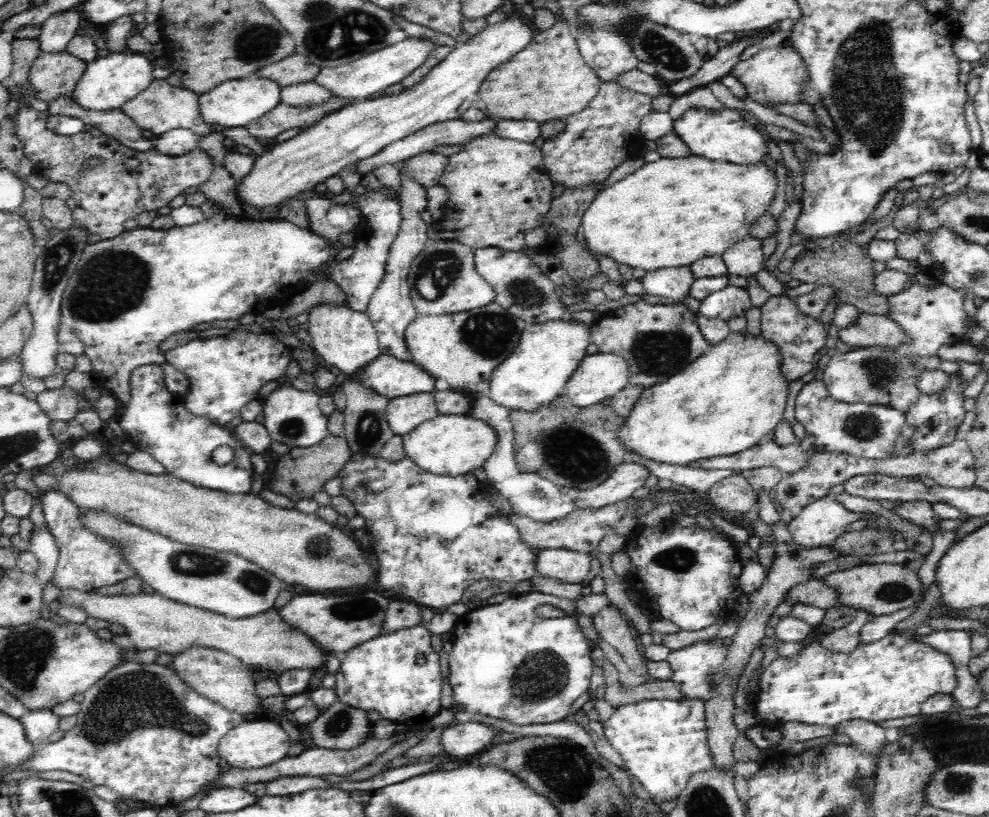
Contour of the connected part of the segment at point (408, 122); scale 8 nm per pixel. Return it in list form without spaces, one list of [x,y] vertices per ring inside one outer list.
[[[518,16],[488,26],[472,34],[468,42],[454,48],[444,61],[411,88],[404,89],[400,94],[361,99],[316,122],[314,126],[302,129],[293,138],[277,143],[257,155],[248,176],[239,181],[236,188],[238,204],[246,201],[260,207],[280,204],[290,198],[304,199],[304,192],[315,191],[316,185],[337,176],[349,164],[380,152],[388,144],[426,126],[461,119],[462,114],[478,99],[477,93],[488,72],[527,48],[535,34],[536,30]]]

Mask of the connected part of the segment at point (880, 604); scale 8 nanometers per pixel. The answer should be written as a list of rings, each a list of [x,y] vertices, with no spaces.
[[[866,564],[828,574],[821,578],[824,585],[834,587],[838,591],[840,605],[848,606],[856,610],[866,610],[871,615],[894,614],[894,612],[906,609],[910,604],[920,602],[920,580],[918,574],[914,574],[908,568],[902,568],[900,564]]]

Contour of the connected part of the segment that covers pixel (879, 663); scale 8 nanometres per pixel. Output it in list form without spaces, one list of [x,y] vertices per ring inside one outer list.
[[[891,632],[880,640],[861,642],[852,652],[830,652],[820,643],[810,643],[796,657],[777,658],[764,670],[752,710],[761,718],[763,727],[779,728],[786,722],[803,722],[818,726],[836,726],[844,721],[862,718],[873,723],[914,716],[923,702],[934,694],[951,694],[956,686],[956,672],[948,654]]]

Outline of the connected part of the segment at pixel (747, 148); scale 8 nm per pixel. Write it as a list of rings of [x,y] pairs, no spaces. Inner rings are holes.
[[[690,108],[678,120],[673,121],[674,132],[684,142],[692,155],[703,156],[708,160],[731,161],[732,164],[749,164],[762,161],[768,154],[764,136],[731,109],[714,111],[704,108]]]

